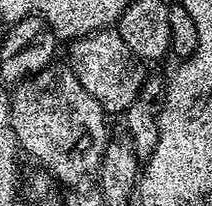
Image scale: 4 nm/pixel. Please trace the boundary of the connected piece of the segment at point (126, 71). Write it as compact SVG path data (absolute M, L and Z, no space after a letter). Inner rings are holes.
M115 28L102 29L100 32L91 33L88 37L81 37L69 44L67 64L74 71L78 83L98 99L105 114L127 114L128 108L134 103L140 89L146 80L145 66L140 58L133 55L130 47L122 43L120 34Z

